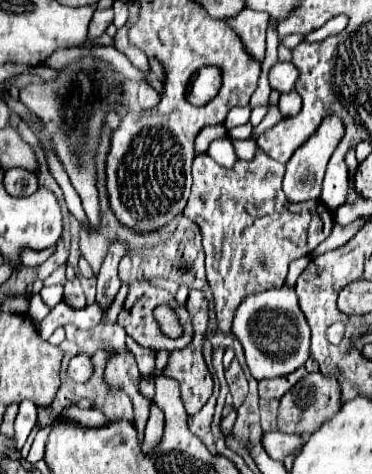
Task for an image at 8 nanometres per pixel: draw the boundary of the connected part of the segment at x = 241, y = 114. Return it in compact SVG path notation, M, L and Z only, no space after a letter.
M235 106L233 110L229 110L229 118L225 118L227 130L231 130L235 126L241 126L241 124L247 124L249 122L249 114L251 114L249 106Z

